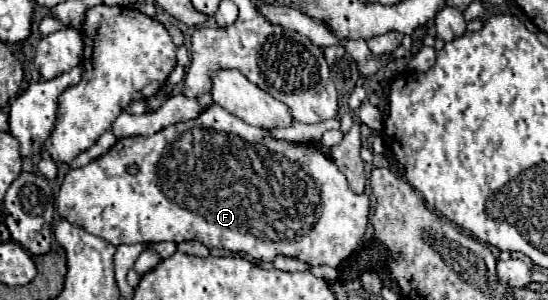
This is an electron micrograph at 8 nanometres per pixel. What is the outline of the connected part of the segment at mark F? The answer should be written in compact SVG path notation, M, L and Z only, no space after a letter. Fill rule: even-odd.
M211 105L195 121L185 121L185 123L165 127L163 131L159 131L151 137L119 139L99 159L91 161L85 167L69 171L65 175L61 191L59 191L57 211L69 223L73 223L73 225L97 235L97 237L103 237L105 241L113 243L115 247L121 245L121 243L129 245L129 243L157 243L157 241L173 241L173 243L199 241L209 249L217 247L217 249L227 249L231 253L245 253L251 259L259 259L259 261L273 261L277 255L287 255L287 257L301 259L307 265L337 267L345 257L349 257L359 247L359 241L363 239L363 233L365 233L365 227L367 227L367 215L369 215L369 197L365 193L355 195L349 189L345 175L319 149L313 149L313 147L307 147L307 145L291 145L289 141L275 141L275 139L269 137L269 131L259 129L259 127L251 127L251 125L243 123L239 117L227 113L223 107ZM131 165L137 167L137 173L127 171L127 167L131 167Z

